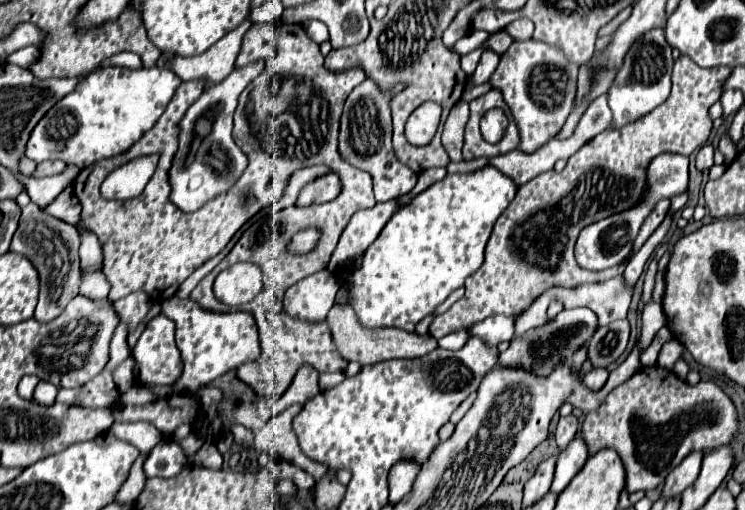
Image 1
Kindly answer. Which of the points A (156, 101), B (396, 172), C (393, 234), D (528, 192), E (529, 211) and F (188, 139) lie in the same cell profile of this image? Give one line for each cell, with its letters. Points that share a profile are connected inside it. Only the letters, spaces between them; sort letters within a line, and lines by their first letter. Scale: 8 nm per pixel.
A
B
C
D E
F

